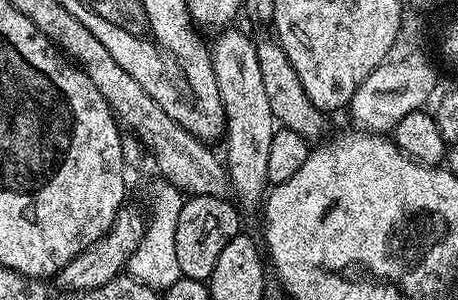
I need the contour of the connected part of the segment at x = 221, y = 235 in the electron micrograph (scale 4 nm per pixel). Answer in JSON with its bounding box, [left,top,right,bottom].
[174,194,241,281]

